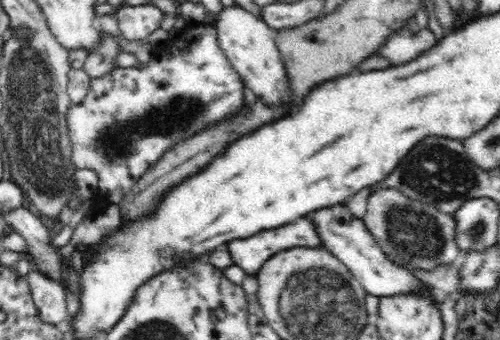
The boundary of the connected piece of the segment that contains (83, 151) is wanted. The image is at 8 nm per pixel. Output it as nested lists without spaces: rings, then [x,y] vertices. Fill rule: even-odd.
[[[187,23],[142,66],[116,67],[102,78],[91,79],[85,99],[72,105],[66,116],[72,145],[70,159],[78,169],[96,171],[97,192],[106,195],[108,202],[118,205],[140,176],[177,142],[235,115],[244,105],[243,86],[240,75],[220,48],[215,26]]]

